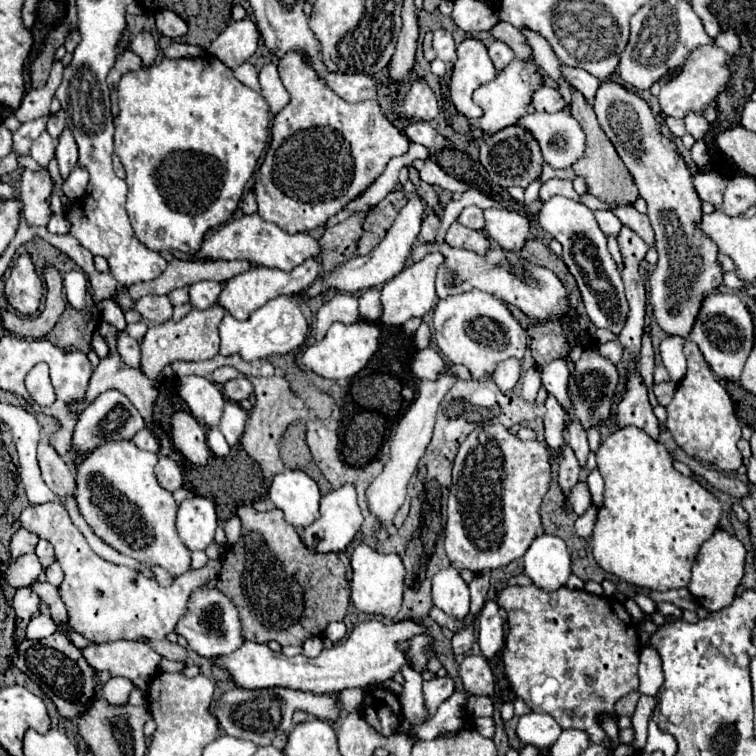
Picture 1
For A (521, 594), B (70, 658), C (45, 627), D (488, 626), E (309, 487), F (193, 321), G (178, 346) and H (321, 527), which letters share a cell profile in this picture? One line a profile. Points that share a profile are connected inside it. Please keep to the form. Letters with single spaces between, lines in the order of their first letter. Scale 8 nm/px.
A
B
C
D
E
F G
H

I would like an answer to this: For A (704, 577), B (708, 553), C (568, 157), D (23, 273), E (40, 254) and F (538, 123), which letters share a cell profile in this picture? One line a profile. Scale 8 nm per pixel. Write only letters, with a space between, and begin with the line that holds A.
A B
C F
D
E

